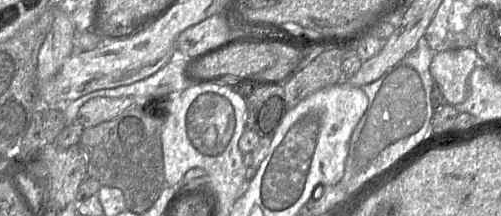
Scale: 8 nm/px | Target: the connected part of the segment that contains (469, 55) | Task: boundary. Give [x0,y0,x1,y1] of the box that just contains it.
[430,47,480,106]

